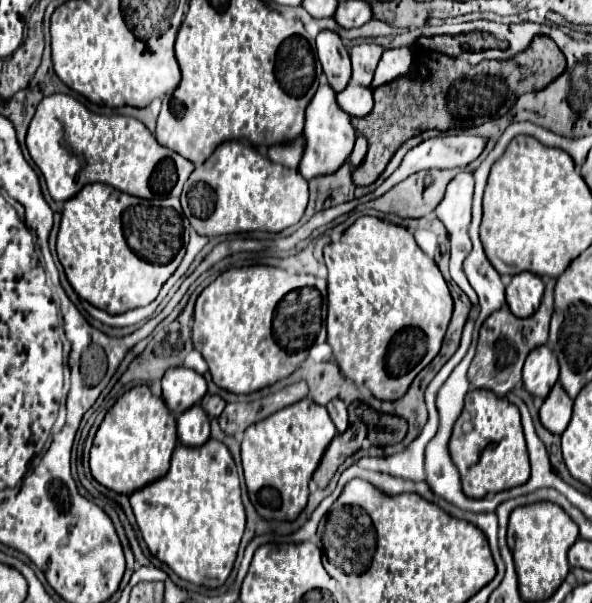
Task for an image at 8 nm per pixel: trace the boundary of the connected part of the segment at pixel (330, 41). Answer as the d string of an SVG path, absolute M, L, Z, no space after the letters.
M321 31L317 35L317 57L333 91L343 91L351 79L351 59L335 31Z

